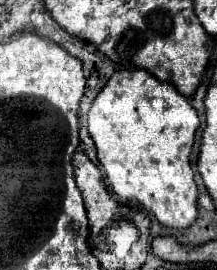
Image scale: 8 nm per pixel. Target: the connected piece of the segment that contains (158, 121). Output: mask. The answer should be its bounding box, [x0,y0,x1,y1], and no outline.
[88,68,200,230]

